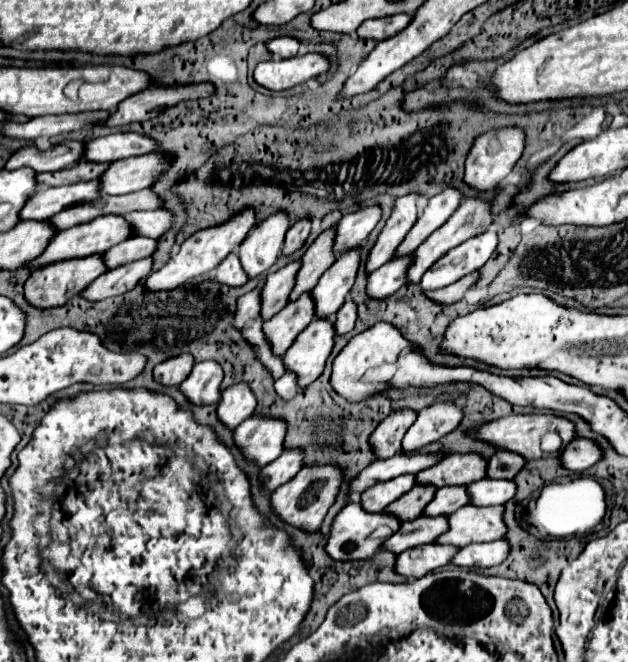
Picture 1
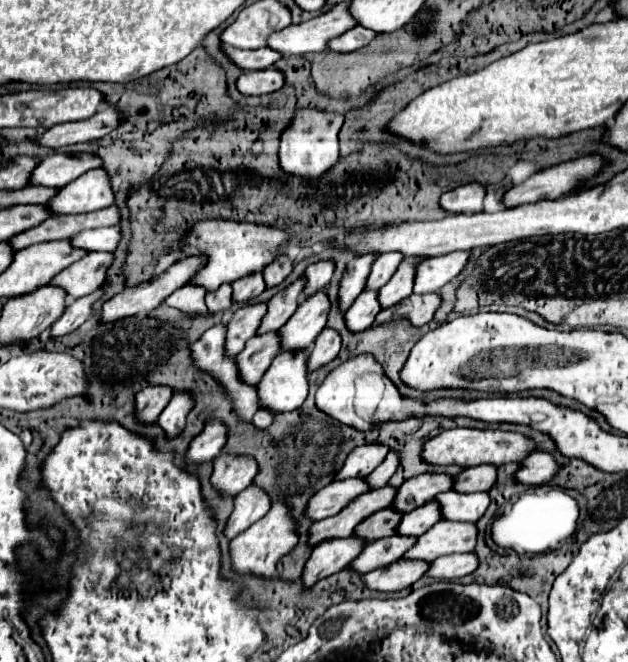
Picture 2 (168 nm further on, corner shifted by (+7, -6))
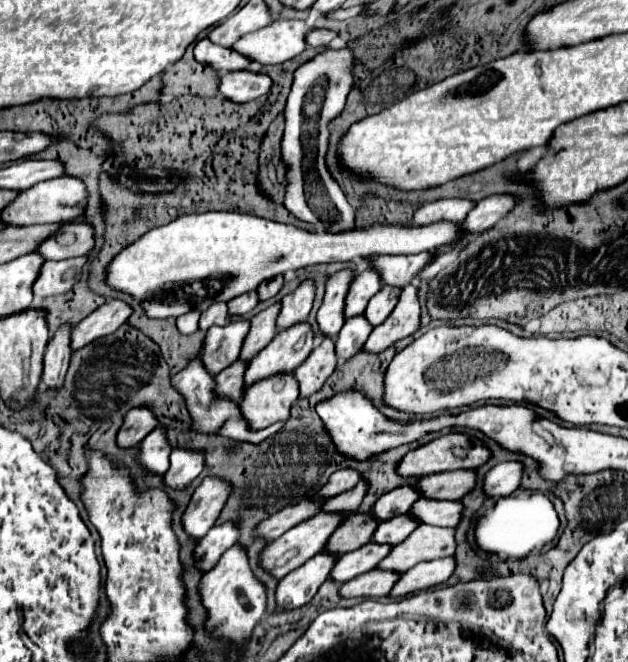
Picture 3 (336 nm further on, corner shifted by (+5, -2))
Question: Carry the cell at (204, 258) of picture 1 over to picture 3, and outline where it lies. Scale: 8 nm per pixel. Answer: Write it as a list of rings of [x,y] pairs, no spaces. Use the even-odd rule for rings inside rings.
[[[107,300],[103,306],[99,306],[95,312],[91,312],[87,318],[83,318],[77,326],[71,330],[71,350],[81,350],[83,346],[91,344],[97,338],[113,334],[123,322],[127,322],[127,314],[131,314],[131,308],[121,300]]]

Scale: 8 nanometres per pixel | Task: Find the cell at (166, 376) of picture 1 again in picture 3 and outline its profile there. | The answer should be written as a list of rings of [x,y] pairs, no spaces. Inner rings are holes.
[[[139,408],[139,410],[129,410],[123,418],[123,426],[117,432],[117,446],[119,448],[131,448],[137,446],[143,436],[147,436],[155,426],[155,416],[151,410]]]

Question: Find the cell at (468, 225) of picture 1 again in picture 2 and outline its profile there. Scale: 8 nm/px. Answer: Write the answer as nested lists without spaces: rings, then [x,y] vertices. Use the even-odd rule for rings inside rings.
[[[407,256],[401,266],[397,268],[397,272],[393,274],[393,278],[379,290],[379,302],[383,308],[389,308],[397,302],[401,302],[403,298],[407,298],[409,294],[413,294],[413,278],[415,278],[415,270],[417,266],[427,260],[425,256]]]

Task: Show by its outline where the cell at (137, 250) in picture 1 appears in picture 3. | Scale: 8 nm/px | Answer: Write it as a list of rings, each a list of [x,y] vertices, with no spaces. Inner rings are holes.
[[[69,258],[69,260],[59,260],[59,262],[43,262],[39,276],[33,284],[33,296],[37,300],[47,298],[47,296],[57,296],[65,294],[73,288],[75,282],[81,278],[81,268],[85,266],[87,258]]]

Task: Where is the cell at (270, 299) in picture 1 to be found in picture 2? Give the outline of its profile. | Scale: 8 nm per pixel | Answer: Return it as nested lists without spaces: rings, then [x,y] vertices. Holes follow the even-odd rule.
[[[255,302],[239,308],[227,328],[227,354],[239,354],[245,348],[245,342],[257,334],[261,326],[261,318],[267,314],[267,302]]]

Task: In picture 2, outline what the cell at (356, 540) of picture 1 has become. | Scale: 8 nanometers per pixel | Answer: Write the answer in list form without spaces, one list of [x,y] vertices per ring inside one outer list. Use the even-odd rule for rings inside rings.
[[[355,534],[349,538],[329,538],[319,542],[305,564],[303,584],[313,586],[317,580],[325,578],[327,574],[347,568],[363,548],[365,540]]]

